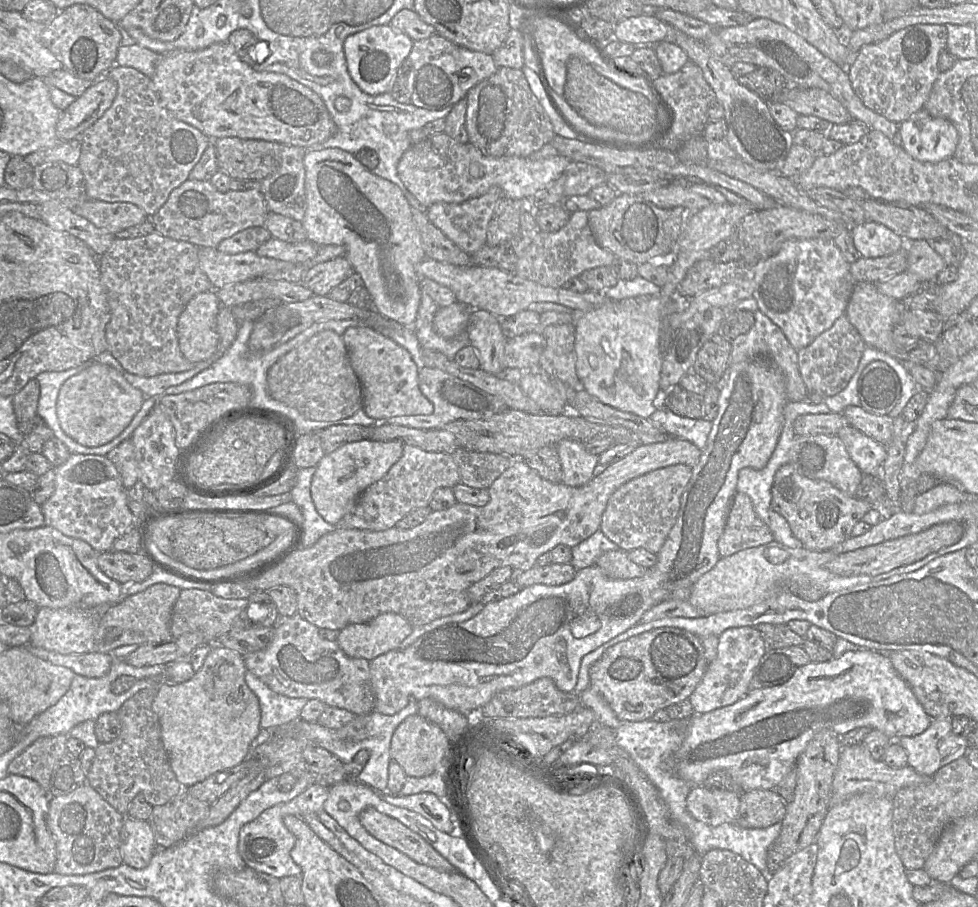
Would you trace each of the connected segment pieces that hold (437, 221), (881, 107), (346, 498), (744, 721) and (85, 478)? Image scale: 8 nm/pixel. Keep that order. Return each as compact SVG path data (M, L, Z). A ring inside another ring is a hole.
M492 186L484 195L469 199L462 203L434 203L427 208L426 215L429 221L448 239L461 250L471 255L486 245L489 221L501 197L501 188Z
M915 24L896 31L876 43L866 44L853 54L846 70L862 103L895 123L907 120L924 108L940 74L938 58L946 48L948 32L943 24Z
M364 439L345 444L326 454L316 465L311 482L311 496L322 518L336 526L353 510L359 496L385 476L401 458L403 445L403 442L395 440L382 442Z
M861 648L857 651L846 651L838 658L832 658L825 662L813 662L803 665L794 672L792 677L786 682L767 688L749 691L743 698L722 708L715 709L704 714L694 714L689 717L690 724L686 730L686 736L679 749L664 761L664 769L669 770L688 782L691 785L703 785L705 779L713 772L718 770L727 771L734 781L739 785L742 792L755 789L775 789L783 778L792 770L796 769L796 762L800 754L804 751L812 738L824 729L832 730L842 737L846 733L861 727L869 727L872 730L879 730L887 735L891 740L901 737L913 737L923 733L929 728L932 718L925 712L923 706L916 698L907 682L897 673L891 660L886 653Z
M71 454L64 464L54 468L55 491L41 505L45 525L84 540L98 553L111 550L114 541L131 530L135 521L115 465L104 455Z

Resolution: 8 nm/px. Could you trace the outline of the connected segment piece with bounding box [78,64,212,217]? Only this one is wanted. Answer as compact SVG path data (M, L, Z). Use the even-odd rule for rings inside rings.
M115 64L106 76L117 83L115 99L103 116L80 136L78 167L85 179L85 196L105 202L133 203L151 217L167 201L170 193L188 179L212 139L167 111L154 92L151 79L135 68Z

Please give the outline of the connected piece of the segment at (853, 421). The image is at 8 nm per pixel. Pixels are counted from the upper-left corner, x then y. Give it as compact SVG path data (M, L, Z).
M848 406L842 414L849 425L881 444L887 445L892 440L893 418L890 415L876 415L861 406Z

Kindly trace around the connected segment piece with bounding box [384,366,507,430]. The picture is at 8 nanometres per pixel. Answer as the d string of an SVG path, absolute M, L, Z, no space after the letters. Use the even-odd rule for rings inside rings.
M425 366L420 369L418 386L421 393L432 403L433 412L430 415L394 416L384 422L414 429L435 430L456 420L488 419L507 409L498 398L438 368Z

